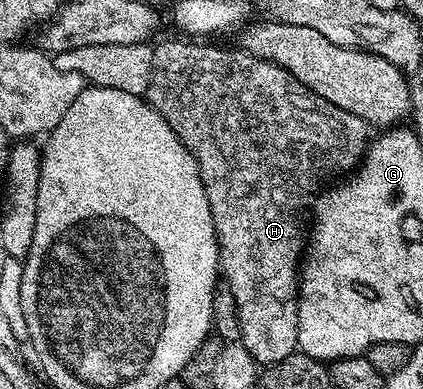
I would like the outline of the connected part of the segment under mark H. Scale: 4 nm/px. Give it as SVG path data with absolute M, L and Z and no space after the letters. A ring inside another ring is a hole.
M189 38L177 39L181 40L165 40L161 45L158 43L154 47L153 69L151 70L147 99L150 106L165 119L167 126L171 126L171 130L175 130L179 142L183 142L183 146L187 146L187 150L197 163L201 181L207 190L207 202L211 206L217 245L221 251L220 271L223 273L224 283L231 290L231 294L235 294L235 306L237 307L239 326L241 327L239 343L250 352L251 358L256 360L258 365L281 364L286 358L298 351L299 265L307 247L307 221L311 216L311 205L326 185L352 173L361 163L361 157L365 155L365 150L371 143L371 135L369 136L371 126L363 118L359 118L355 114L347 114L347 110L339 110L339 106L327 102L327 98L319 98L319 94L315 94L307 86L303 86L303 82L296 80L286 68L275 62L255 58L250 52L240 50L232 52L229 48L216 48L213 45L216 43L213 42L194 42Z

